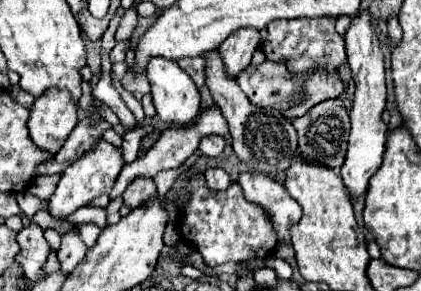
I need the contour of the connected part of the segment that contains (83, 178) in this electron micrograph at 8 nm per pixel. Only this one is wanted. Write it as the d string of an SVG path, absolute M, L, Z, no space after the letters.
M101 141L97 145L97 151L93 151L93 155L85 155L77 163L69 165L69 169L65 169L65 173L63 173L63 177L61 177L55 193L49 199L49 215L53 219L67 219L79 207L87 205L95 197L99 197L103 193L109 193L113 189L113 183L115 183L115 179L117 179L117 175L119 175L121 169L123 169L121 149L113 147L107 141Z

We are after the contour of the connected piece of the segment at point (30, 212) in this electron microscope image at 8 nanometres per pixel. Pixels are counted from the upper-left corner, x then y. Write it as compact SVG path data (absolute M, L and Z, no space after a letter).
M25 189L25 191L17 193L17 203L19 203L21 211L23 211L29 219L31 219L39 209L47 211L47 203L45 203L45 201L39 201L35 195L31 195L31 193L29 193L29 189Z

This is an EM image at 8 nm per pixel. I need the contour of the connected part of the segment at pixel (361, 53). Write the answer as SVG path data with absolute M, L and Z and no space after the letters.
M363 13L351 21L351 27L345 35L345 43L347 43L345 45L347 63L351 67L355 81L355 93L349 109L351 135L349 135L345 163L341 167L341 179L347 187L349 199L355 199L367 191L371 175L381 167L381 155L385 151L385 135L387 135L387 125L381 119L381 113L385 109L385 67L383 67L383 55L379 51L377 33L369 13Z

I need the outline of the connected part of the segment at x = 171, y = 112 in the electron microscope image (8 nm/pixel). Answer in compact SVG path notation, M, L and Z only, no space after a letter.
M165 57L149 59L145 75L161 121L189 125L199 115L199 91L177 61Z

